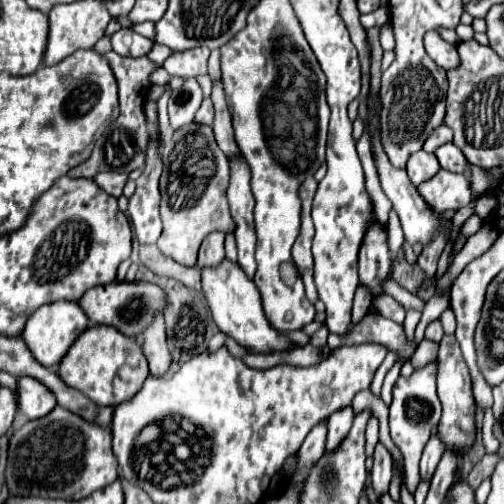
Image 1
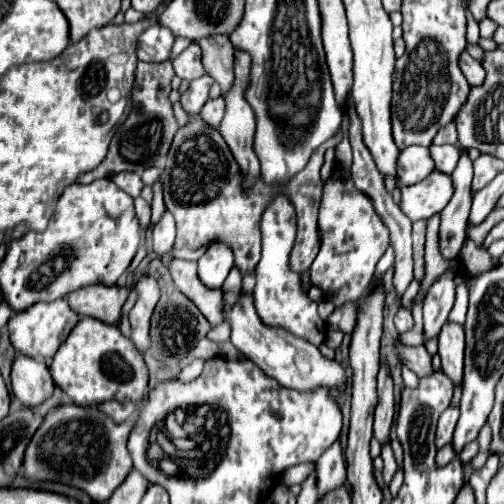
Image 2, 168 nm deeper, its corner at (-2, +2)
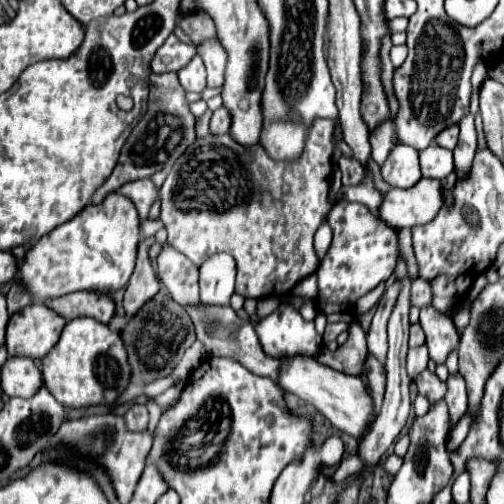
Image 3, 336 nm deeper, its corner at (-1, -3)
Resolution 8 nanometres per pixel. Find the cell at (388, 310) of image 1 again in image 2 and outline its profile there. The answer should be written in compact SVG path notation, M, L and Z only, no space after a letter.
M399 308L397 314L395 314L395 326L397 326L399 332L411 330L413 328L413 316L411 316L411 312L405 310L405 308Z

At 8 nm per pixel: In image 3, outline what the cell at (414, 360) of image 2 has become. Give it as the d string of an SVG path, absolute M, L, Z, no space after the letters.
M428 369L422 371L422 375L416 375L414 383L418 385L418 393L424 395L428 401L440 401L440 399L444 399L446 389L448 389L446 381L438 379L438 375L428 371Z

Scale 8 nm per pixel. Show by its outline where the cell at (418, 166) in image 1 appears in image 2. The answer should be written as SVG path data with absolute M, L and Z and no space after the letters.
M409 146L399 152L397 158L397 180L399 184L421 182L427 174L433 172L433 160L429 150L423 146Z

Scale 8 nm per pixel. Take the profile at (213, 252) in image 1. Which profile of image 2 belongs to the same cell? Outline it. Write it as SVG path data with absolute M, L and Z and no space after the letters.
M211 244L199 260L199 280L207 288L221 288L229 270L233 268L233 252L227 244Z

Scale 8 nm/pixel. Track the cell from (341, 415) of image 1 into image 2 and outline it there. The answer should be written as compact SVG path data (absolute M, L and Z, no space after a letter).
M335 442L329 450L323 452L323 456L317 460L317 492L319 500L335 488L347 486L347 464L341 452L339 442Z

